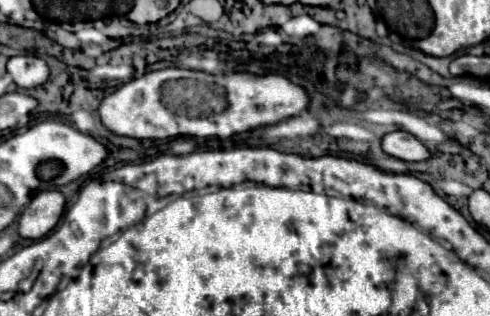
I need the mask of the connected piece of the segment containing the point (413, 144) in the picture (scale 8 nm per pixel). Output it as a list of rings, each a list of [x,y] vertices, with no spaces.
[[[392,131],[382,137],[384,153],[402,161],[424,161],[430,157],[428,149],[408,131]]]

